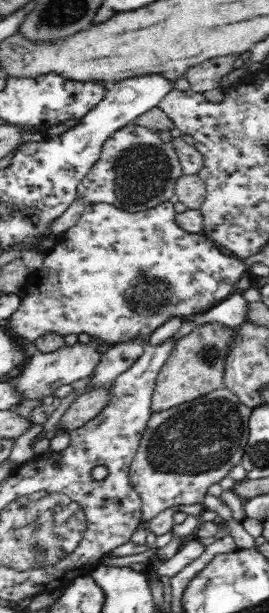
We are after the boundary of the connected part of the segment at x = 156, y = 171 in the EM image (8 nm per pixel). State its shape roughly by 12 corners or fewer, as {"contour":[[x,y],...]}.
{"contour":[[129,122],[80,181],[87,205],[175,200],[177,153]]}

